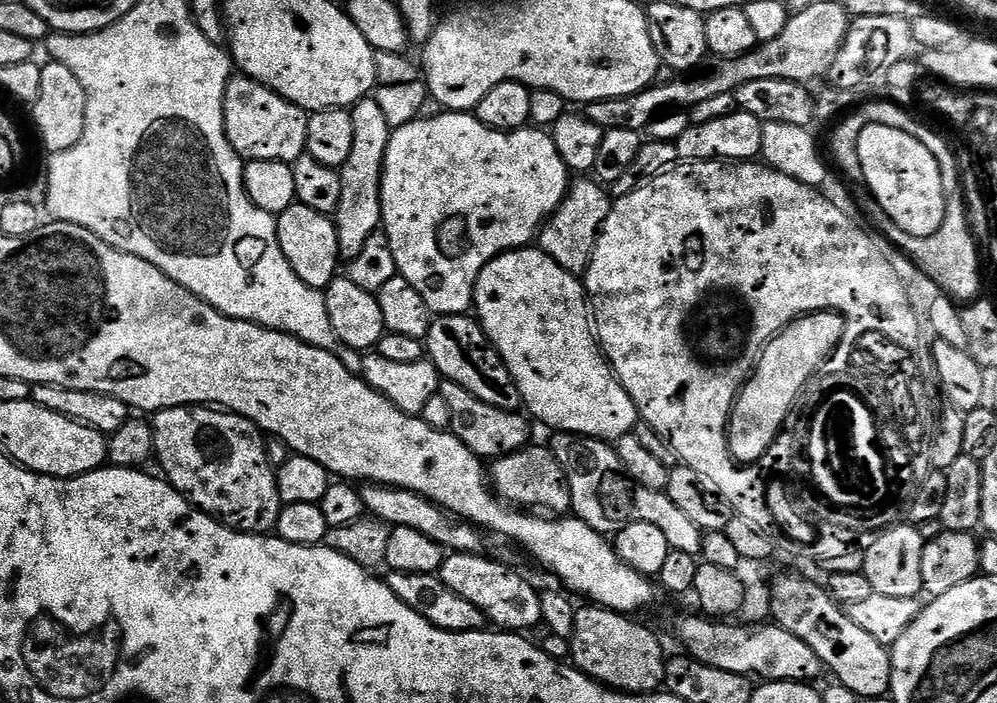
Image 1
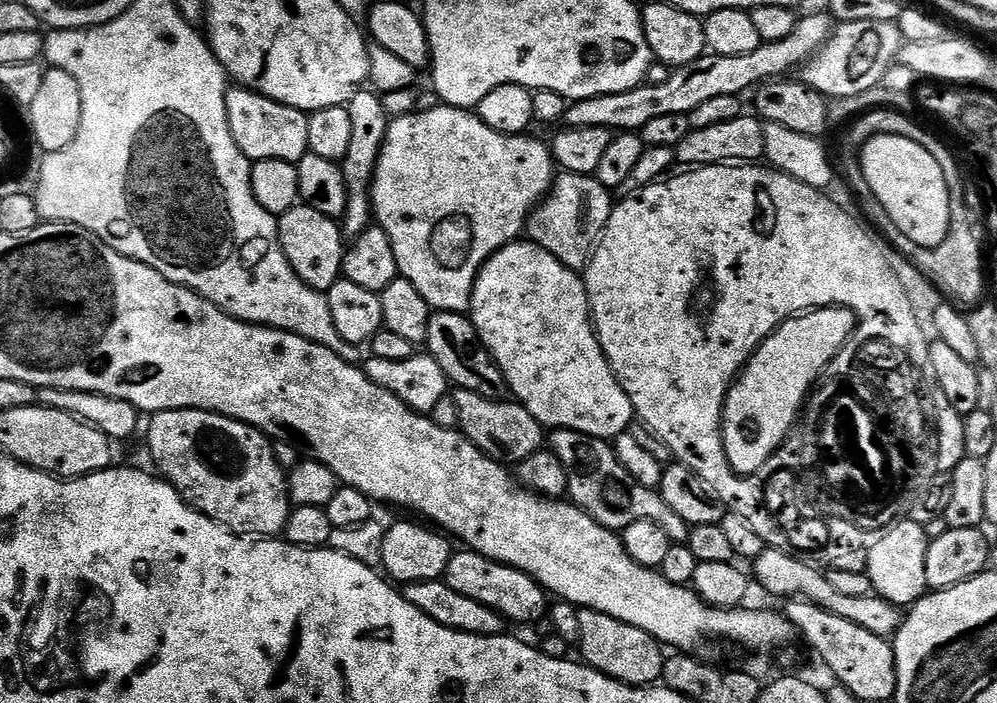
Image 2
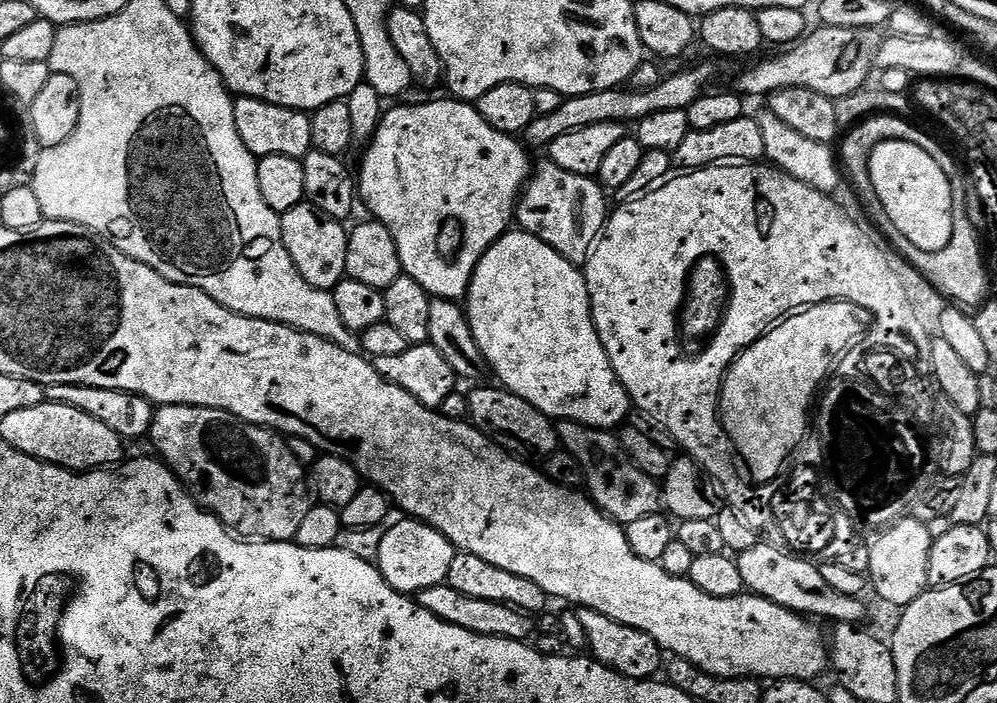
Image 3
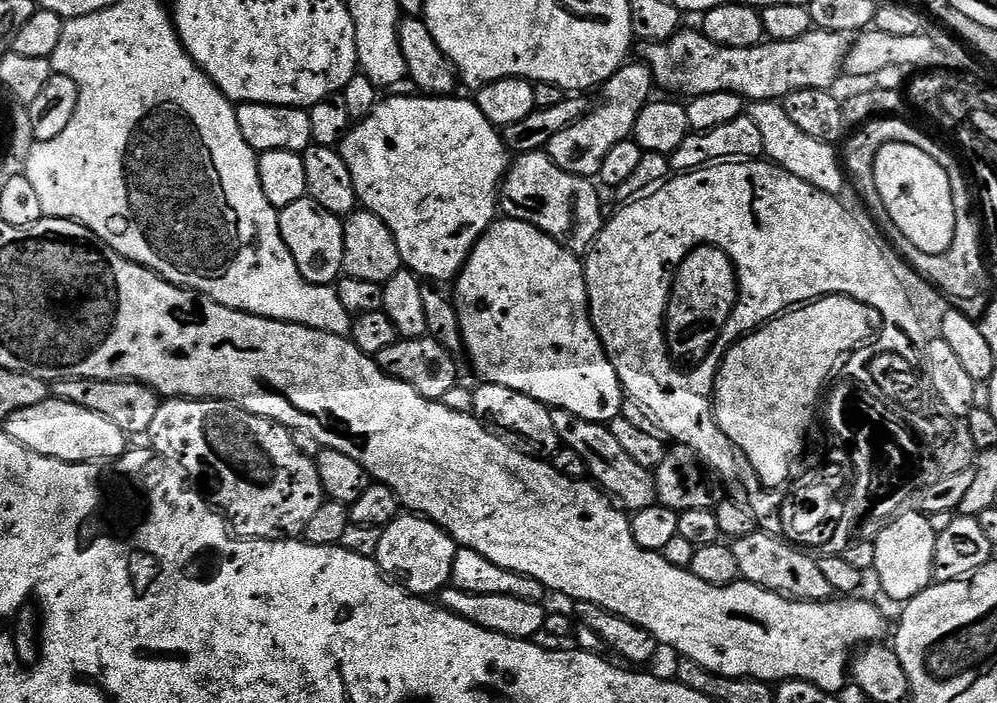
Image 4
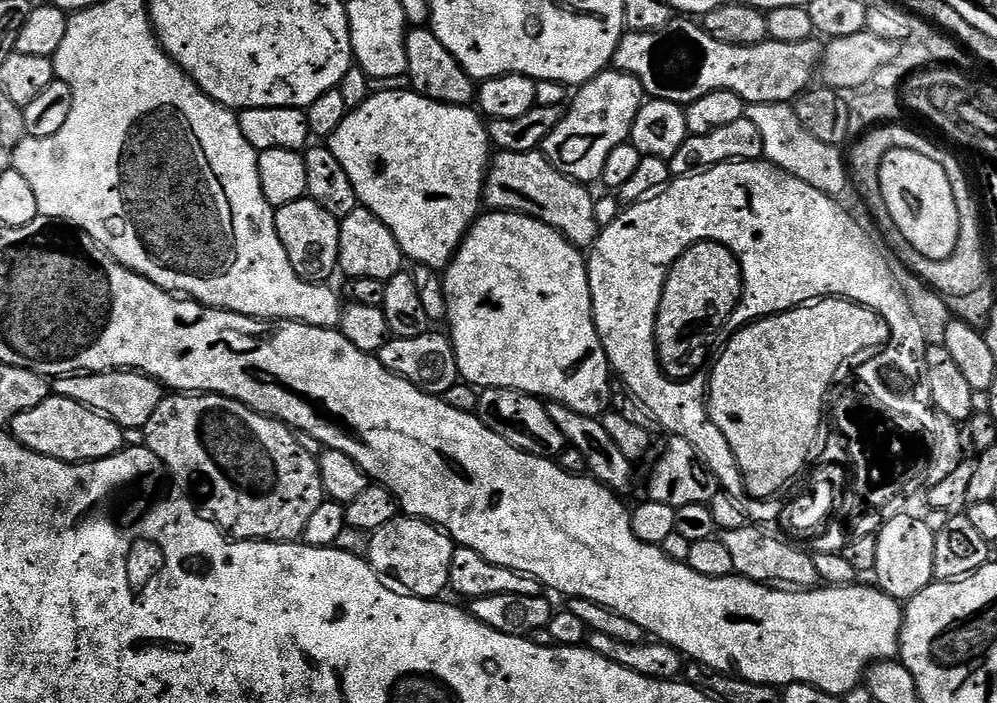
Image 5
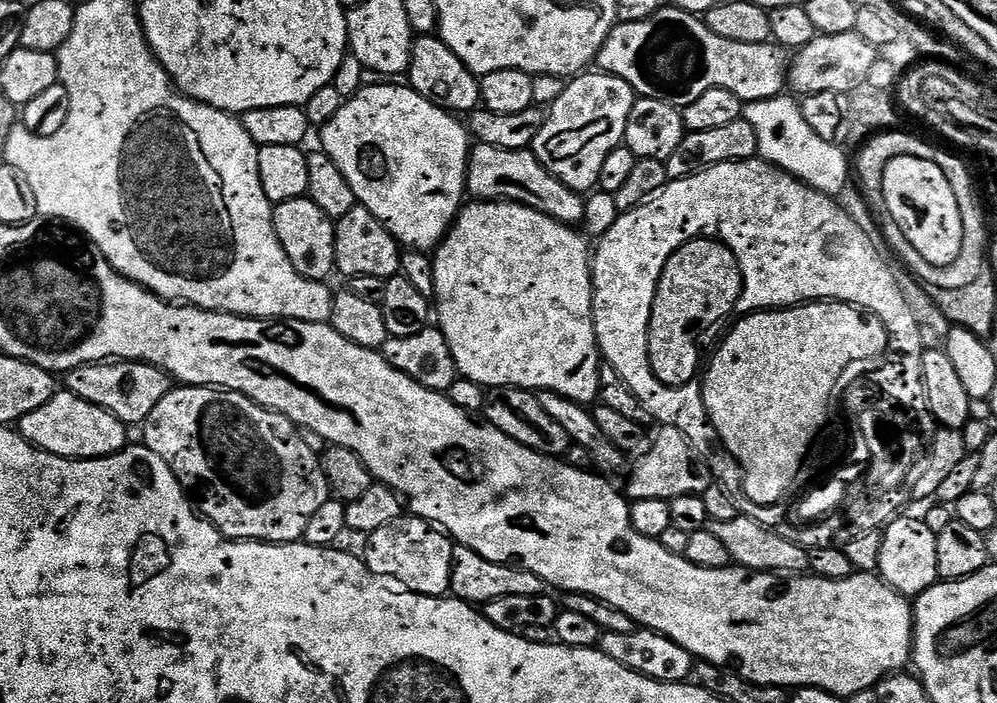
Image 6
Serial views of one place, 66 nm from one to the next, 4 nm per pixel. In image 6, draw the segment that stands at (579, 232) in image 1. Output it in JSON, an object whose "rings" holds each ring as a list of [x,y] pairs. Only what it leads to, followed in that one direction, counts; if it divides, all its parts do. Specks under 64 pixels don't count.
{"rings":[[[479,142],[471,145],[468,153],[469,197],[476,200],[509,200],[522,206],[530,206],[550,218],[569,226],[585,223],[584,210],[586,200],[579,192],[566,186],[529,149],[502,150],[498,146],[486,146]]]}

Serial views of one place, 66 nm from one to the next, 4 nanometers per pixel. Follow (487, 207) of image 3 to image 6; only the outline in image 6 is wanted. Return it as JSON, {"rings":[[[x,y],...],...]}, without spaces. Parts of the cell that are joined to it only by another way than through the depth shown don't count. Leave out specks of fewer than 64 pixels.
{"rings":[[[370,85],[361,87],[360,91],[347,97],[344,105],[319,129],[320,144],[319,147],[342,170],[346,182],[350,182],[350,190],[354,190],[359,207],[370,210],[378,222],[386,226],[386,230],[396,239],[396,243],[408,250],[415,250],[425,254],[431,253],[435,248],[444,241],[444,235],[452,229],[452,223],[456,221],[456,215],[466,203],[466,189],[468,186],[468,153],[470,151],[470,133],[463,119],[457,118],[453,113],[442,110],[434,106],[434,102],[426,102],[422,94],[418,94],[413,88],[403,88],[402,86],[392,85]]]}

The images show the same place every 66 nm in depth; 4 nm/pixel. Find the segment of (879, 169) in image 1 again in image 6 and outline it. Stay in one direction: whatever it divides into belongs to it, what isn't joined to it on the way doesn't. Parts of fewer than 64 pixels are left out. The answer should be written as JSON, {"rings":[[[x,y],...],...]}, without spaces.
{"rings":[[[900,156],[886,166],[882,187],[885,204],[908,240],[911,251],[917,252],[925,265],[934,268],[950,266],[950,262],[954,262],[962,250],[962,214],[958,210],[958,198],[954,198],[954,190],[950,190],[950,182],[946,182],[946,174],[929,160]]]}

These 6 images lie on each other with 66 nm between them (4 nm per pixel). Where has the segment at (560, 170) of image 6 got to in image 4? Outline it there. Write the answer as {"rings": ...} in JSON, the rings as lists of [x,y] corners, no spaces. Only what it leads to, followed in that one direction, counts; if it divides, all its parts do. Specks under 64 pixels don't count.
{"rings":[[[643,62],[632,63],[625,63],[623,68],[619,68],[603,84],[605,100],[601,104],[597,103],[577,124],[571,124],[569,128],[550,138],[546,149],[548,157],[558,166],[562,166],[562,170],[575,176],[599,177],[602,158],[606,158],[606,154],[610,154],[610,149],[618,146],[618,142],[631,137],[638,114],[654,96],[652,71]]]}

